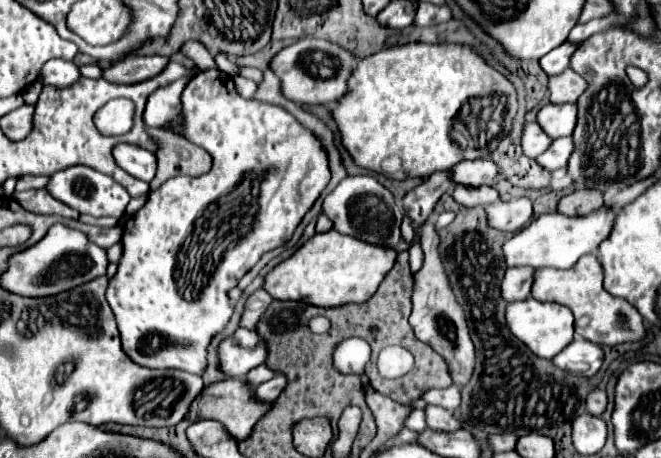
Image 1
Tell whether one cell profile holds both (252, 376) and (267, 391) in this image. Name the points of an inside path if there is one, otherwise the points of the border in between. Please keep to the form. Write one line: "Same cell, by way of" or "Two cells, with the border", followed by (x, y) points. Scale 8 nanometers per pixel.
Two cells, with the border (252, 389), (262, 384), (262, 382), (267, 382), (268, 380), (271, 380), (272, 378), (274, 378), (274, 376), (276, 376), (277, 373)

